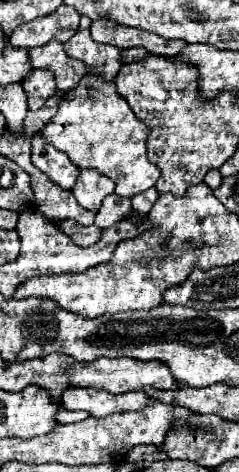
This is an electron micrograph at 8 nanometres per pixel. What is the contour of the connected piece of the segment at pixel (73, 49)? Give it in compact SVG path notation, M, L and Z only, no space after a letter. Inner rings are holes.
M82 16L80 28L64 44L64 52L70 58L84 62L84 66L88 70L102 76L106 82L112 82L120 70L120 58L116 58L116 54L120 54L120 50L116 50L116 46L100 46L98 42L92 42L90 24L92 22Z

